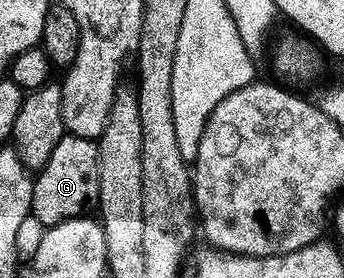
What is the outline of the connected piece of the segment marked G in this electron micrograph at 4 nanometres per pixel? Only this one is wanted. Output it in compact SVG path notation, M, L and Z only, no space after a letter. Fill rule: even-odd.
M67 134L56 147L52 160L37 176L33 191L31 214L45 228L58 227L72 219L81 218L90 205L99 202L99 146L90 140Z

